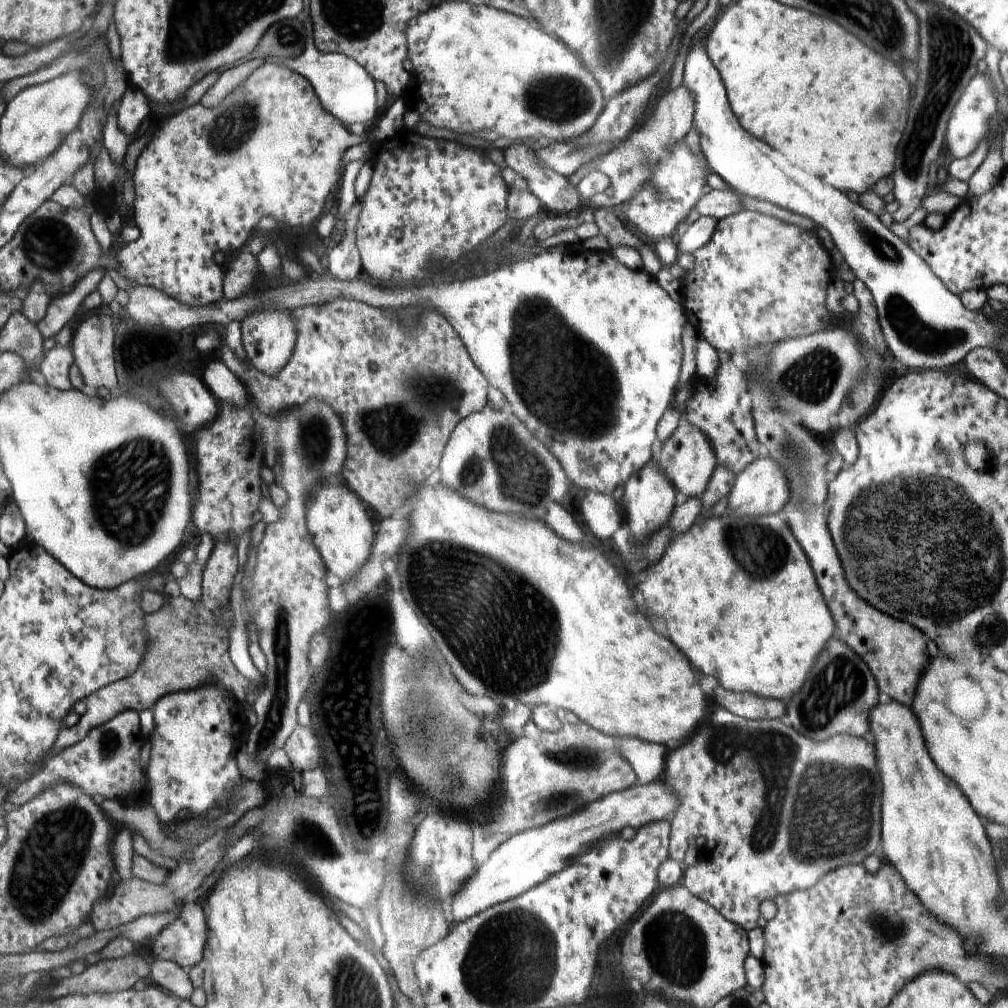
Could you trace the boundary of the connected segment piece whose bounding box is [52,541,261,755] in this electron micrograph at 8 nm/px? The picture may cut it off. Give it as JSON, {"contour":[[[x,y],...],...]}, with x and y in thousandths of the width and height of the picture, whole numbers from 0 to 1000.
{"contour":[[[216,537],[201,563],[200,573],[200,589],[197,596],[192,598],[184,591],[176,591],[169,593],[169,597],[160,603],[157,607],[145,609],[144,616],[148,621],[150,634],[153,635],[149,649],[144,651],[144,657],[136,663],[136,666],[125,674],[119,674],[115,678],[101,682],[99,686],[93,687],[85,694],[87,706],[81,711],[80,717],[76,721],[67,722],[63,720],[61,729],[57,734],[54,742],[54,748],[60,748],[66,742],[79,738],[95,721],[100,718],[107,717],[115,709],[121,705],[139,706],[145,702],[153,702],[163,690],[172,687],[192,686],[202,681],[215,681],[219,684],[219,688],[229,693],[234,693],[241,697],[244,694],[244,687],[250,685],[256,688],[259,685],[253,677],[247,676],[239,667],[236,667],[234,660],[227,650],[227,624],[221,614],[223,606],[227,603],[226,589],[230,589],[228,581],[232,579],[236,567],[236,554],[234,554],[234,544],[230,540],[222,540]]]}

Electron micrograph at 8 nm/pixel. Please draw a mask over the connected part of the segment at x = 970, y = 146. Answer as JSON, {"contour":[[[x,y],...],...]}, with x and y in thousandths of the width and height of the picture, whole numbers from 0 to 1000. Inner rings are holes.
{"contour":[[[977,71],[976,74],[966,74],[944,108],[939,121],[938,137],[942,153],[948,158],[958,157],[966,151],[972,139],[980,132],[980,119],[990,110],[988,107],[989,98],[983,81],[980,71]]]}

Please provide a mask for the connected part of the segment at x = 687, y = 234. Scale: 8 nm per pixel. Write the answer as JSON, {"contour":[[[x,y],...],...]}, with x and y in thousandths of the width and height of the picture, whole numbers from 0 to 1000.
{"contour":[[[710,211],[702,216],[691,217],[688,222],[680,224],[671,239],[674,254],[693,249],[704,238],[713,216],[713,212]]]}

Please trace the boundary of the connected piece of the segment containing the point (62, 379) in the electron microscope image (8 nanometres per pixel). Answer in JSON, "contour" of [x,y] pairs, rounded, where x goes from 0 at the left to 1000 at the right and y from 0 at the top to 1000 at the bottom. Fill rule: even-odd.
{"contour":[[[51,343],[44,353],[44,359],[40,365],[40,375],[45,380],[68,388],[74,385],[71,377],[71,367],[75,354],[72,345],[66,343]]]}

